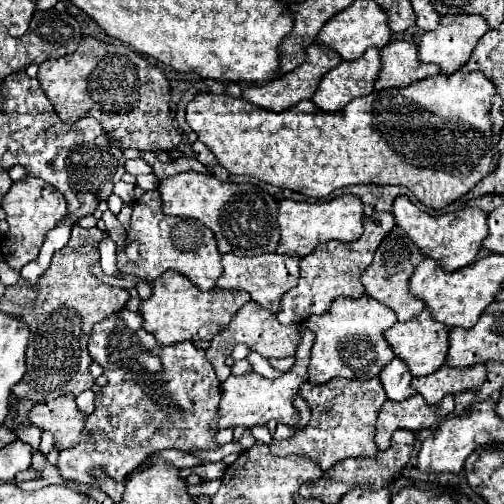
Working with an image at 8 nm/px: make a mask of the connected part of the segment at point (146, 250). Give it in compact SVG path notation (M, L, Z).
M156 190L144 192L144 196L134 202L128 240L138 240L142 260L138 264L130 262L126 266L118 266L118 270L124 274L134 274L144 280L156 280L166 270L178 270L202 290L212 290L216 286L216 280L222 276L222 254L216 248L212 230L192 218L164 216L160 194Z

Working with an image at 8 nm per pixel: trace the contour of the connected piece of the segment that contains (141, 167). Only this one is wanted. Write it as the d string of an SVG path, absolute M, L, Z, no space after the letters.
M138 158L138 160L126 160L126 172L134 174L134 176L140 176L140 174L150 174L152 168L150 168L148 162Z

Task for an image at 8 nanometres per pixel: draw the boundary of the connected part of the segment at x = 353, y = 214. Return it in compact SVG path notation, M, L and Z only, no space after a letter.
M344 194L328 202L294 202L282 200L278 208L278 224L280 224L280 244L278 254L298 254L308 256L322 242L338 240L350 242L358 240L364 232L364 204L354 194Z

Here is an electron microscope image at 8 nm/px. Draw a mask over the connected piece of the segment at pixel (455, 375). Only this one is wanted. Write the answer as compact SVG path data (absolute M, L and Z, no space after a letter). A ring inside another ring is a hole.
M448 366L438 368L428 376L412 378L412 386L426 398L428 404L438 404L446 394L474 390L486 380L486 366L470 366L466 370L454 370Z

